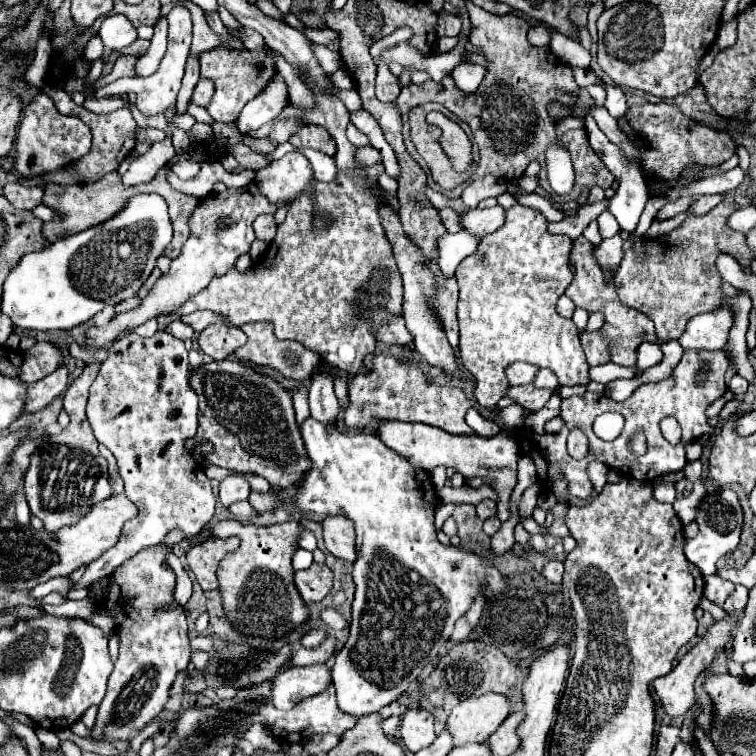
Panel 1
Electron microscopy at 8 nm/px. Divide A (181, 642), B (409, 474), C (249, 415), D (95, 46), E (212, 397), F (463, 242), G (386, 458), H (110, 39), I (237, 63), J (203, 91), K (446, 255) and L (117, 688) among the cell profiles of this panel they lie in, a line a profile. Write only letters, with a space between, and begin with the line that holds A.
A L
B G
C E
D
F K
H
I
J

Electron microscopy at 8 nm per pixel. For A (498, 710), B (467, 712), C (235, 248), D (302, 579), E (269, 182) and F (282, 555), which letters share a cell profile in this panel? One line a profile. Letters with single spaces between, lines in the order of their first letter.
A B
C
D
E
F

